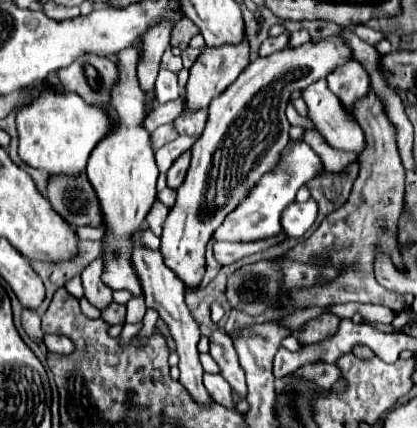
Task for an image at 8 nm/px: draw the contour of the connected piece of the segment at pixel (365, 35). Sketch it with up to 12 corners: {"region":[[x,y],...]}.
{"region":[[354,25],[362,41],[376,45],[384,37],[380,31],[368,25]]}

